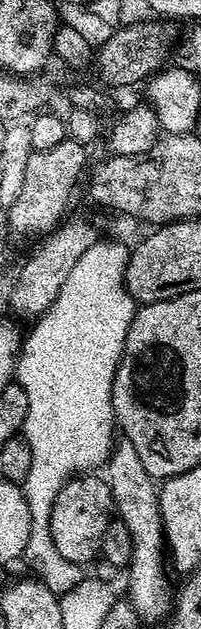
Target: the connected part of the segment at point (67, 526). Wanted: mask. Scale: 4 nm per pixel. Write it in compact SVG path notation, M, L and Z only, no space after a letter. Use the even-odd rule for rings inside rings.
M75 476L66 483L52 504L52 544L69 562L90 564L99 557L102 537L112 520L110 486L98 476ZM87 562L87 563L86 563Z

